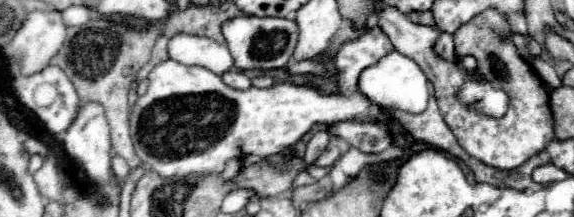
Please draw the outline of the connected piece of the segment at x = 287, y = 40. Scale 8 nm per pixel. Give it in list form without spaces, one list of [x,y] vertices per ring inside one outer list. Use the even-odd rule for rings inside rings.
[[[237,16],[221,26],[227,48],[233,56],[235,68],[245,70],[271,70],[285,68],[289,62],[295,44],[297,44],[297,24],[287,18],[255,18],[255,16]]]

